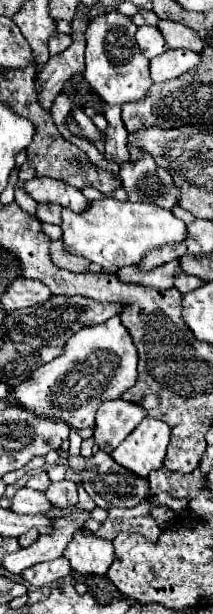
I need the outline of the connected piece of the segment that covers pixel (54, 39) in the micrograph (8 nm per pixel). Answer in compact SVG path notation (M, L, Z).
M55 34L55 36L51 36L51 40L49 40L49 54L51 54L51 56L61 54L61 52L67 50L69 46L71 46L71 36Z

